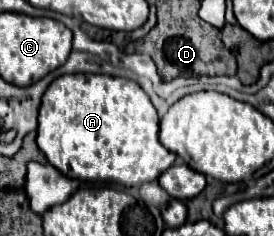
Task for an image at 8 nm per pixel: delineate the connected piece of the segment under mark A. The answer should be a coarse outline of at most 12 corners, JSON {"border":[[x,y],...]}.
{"border":[[56,78],[38,146],[70,178],[132,188],[176,160],[136,82]]}

